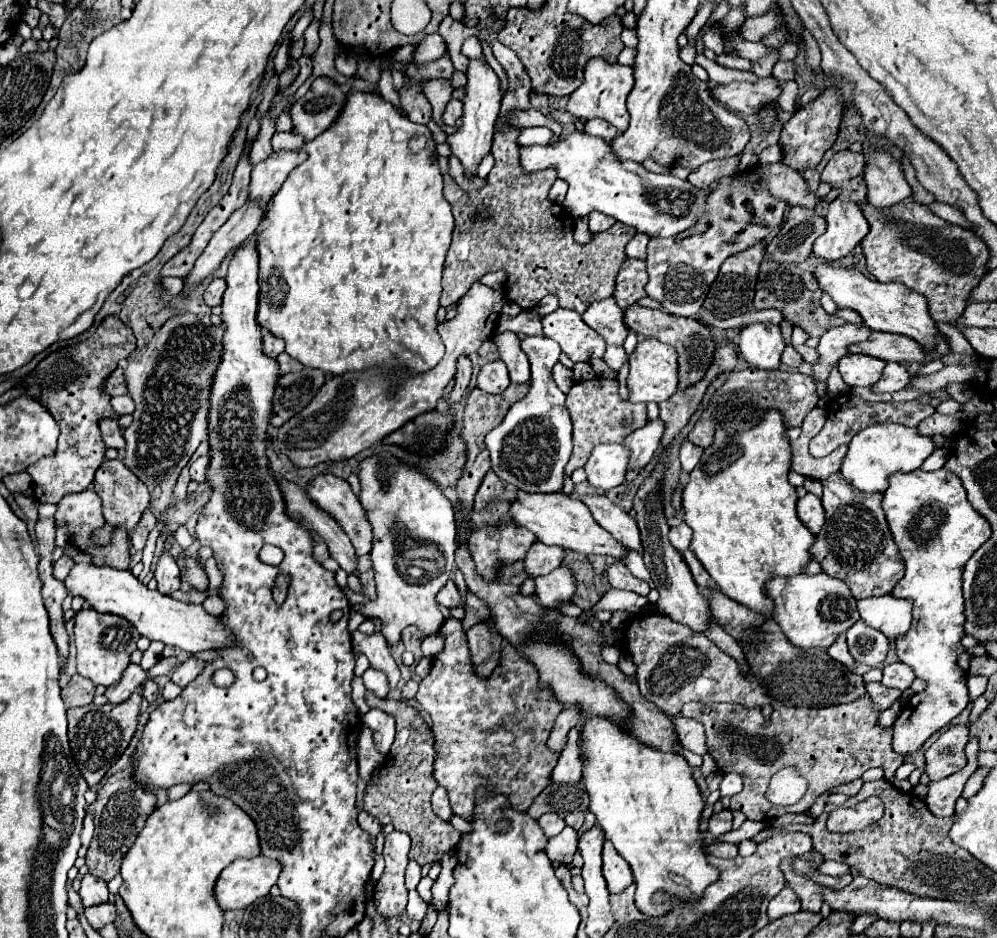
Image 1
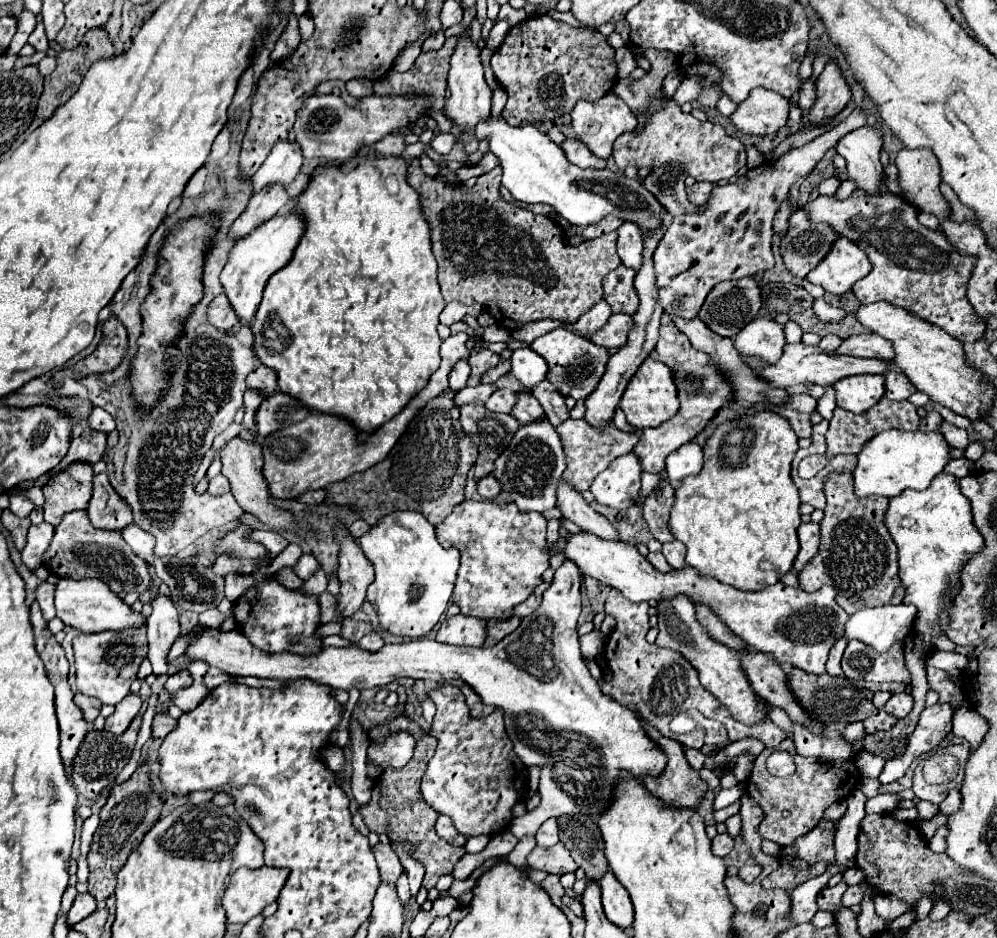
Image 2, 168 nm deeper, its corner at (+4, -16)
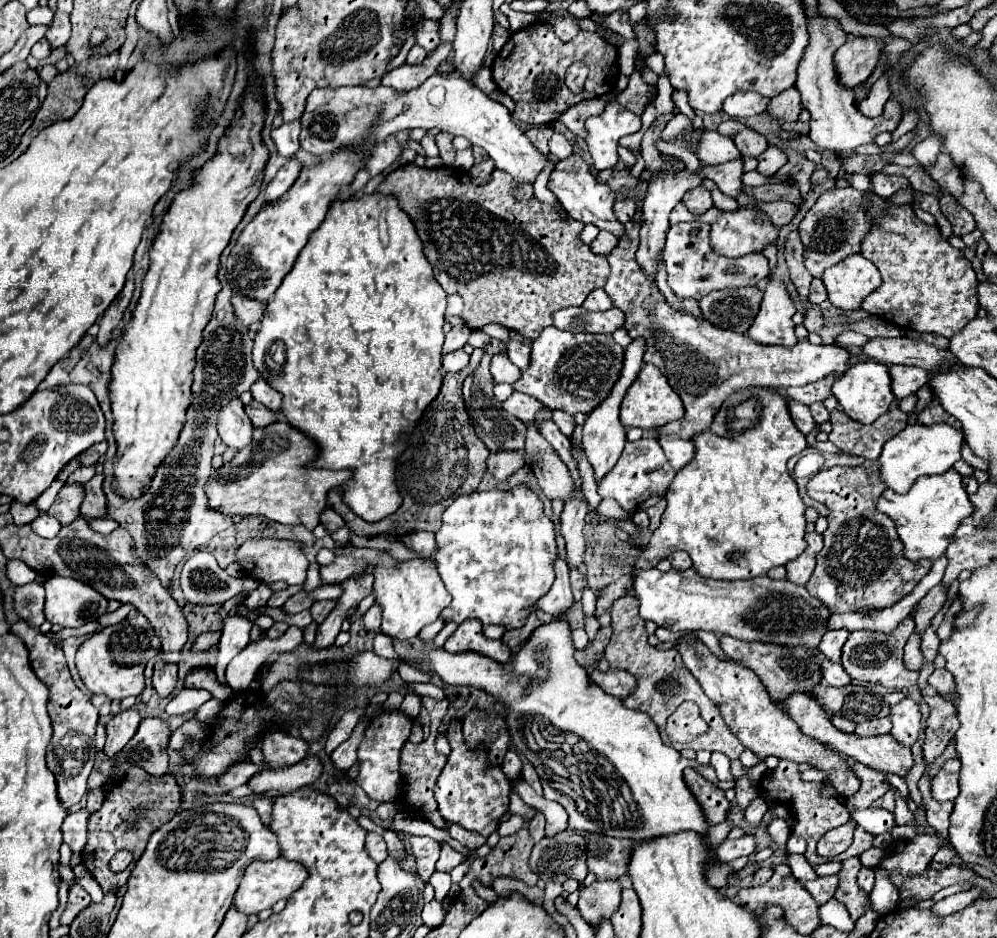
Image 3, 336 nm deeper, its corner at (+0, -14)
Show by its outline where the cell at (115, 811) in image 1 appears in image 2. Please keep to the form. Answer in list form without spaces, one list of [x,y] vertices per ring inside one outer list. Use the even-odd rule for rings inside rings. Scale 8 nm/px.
[[[141,764],[129,782],[111,790],[107,804],[101,808],[101,822],[93,836],[93,844],[87,856],[89,862],[89,894],[95,900],[105,900],[115,892],[117,872],[127,862],[129,854],[143,842],[143,836],[153,828],[163,810],[161,796],[153,790],[151,772],[147,764]]]

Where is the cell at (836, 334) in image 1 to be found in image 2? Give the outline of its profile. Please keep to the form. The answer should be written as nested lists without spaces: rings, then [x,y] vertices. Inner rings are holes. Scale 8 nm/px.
[[[859,334],[845,338],[843,344],[837,348],[837,354],[847,354],[847,352],[859,352],[861,358],[877,358],[891,362],[895,358],[893,344],[879,334]]]

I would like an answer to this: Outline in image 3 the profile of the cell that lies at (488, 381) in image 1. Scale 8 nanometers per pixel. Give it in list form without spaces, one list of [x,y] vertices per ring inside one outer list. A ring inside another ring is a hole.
[[[513,392],[505,402],[503,402],[503,410],[513,414],[515,418],[519,418],[521,422],[529,424],[531,420],[535,420],[537,416],[537,410],[541,408],[541,402],[537,398],[531,398],[527,394],[519,394],[519,392]]]

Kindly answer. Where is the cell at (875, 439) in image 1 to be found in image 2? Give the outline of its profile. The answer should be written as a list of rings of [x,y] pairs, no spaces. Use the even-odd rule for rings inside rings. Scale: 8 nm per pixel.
[[[887,430],[869,440],[859,452],[859,464],[853,472],[855,476],[855,494],[865,496],[899,496],[903,490],[925,490],[931,480],[943,472],[951,460],[951,446],[945,442],[941,432],[905,432],[905,430]]]

